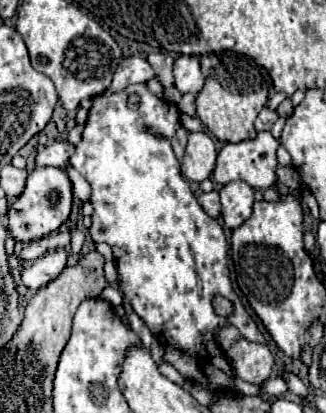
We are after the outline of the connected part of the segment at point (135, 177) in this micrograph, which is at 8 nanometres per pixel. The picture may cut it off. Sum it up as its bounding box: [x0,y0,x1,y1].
[68,84,264,392]

